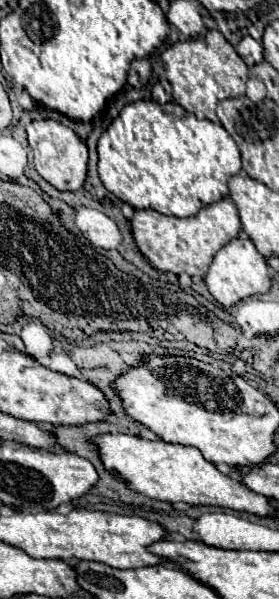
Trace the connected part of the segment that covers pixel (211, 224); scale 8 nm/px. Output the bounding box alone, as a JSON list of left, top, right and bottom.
[130,198,240,278]

